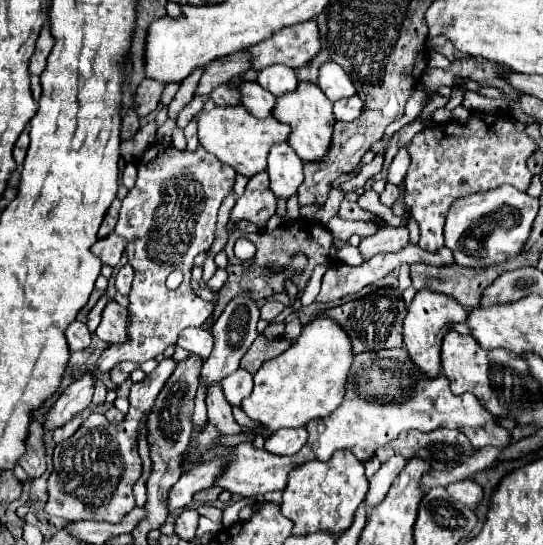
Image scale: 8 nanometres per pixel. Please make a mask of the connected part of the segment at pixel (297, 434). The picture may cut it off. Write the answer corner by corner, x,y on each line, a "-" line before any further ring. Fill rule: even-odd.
284,428
270,434
264,448
278,456
292,456
306,444
306,436
306,428

